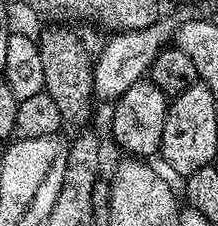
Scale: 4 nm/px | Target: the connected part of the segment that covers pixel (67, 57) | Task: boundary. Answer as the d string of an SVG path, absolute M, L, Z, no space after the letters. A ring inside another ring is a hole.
M54 26L42 35L37 35L38 51L44 64L44 91L60 108L63 123L69 126L86 128L94 114L94 67L92 54L86 51L82 38L66 26Z

